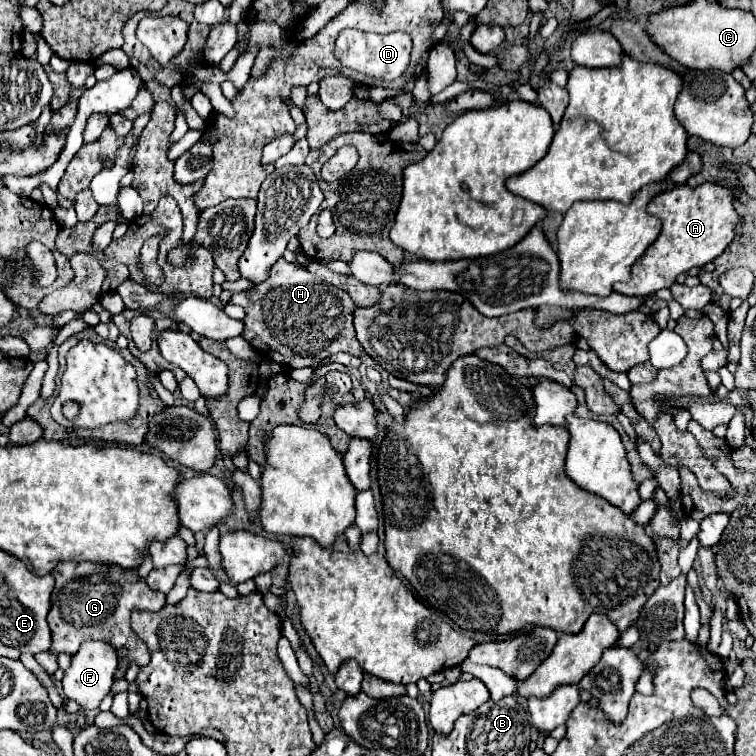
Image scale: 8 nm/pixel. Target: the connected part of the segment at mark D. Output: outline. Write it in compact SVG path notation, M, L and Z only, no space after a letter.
M345 29L337 36L335 42L335 58L355 70L357 74L363 74L367 78L373 78L377 82L393 82L407 70L410 63L411 39L407 33L393 32L390 34L377 34L357 29Z

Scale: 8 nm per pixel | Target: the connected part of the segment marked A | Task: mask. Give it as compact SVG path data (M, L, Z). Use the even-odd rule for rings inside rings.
M681 184L673 190L667 190L647 206L649 214L657 216L663 224L659 238L647 248L647 252L637 260L637 266L631 268L631 280L627 284L617 284L615 292L627 296L651 296L661 288L675 284L681 272L699 268L715 260L733 240L735 226L739 222L737 212L733 210L731 190L719 184L701 184L689 188Z

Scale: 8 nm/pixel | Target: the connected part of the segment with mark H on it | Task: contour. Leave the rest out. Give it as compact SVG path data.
M277 260L267 278L267 288L261 288L257 293L251 288L233 294L229 302L243 306L247 312L243 338L257 352L289 368L305 368L337 352L353 356L361 356L363 352L353 330L353 312L357 306L349 294L319 280L297 262Z

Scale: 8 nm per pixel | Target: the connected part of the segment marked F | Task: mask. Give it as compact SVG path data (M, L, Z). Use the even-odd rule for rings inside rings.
M83 642L77 654L71 658L71 666L63 676L63 692L69 700L81 704L83 710L93 710L107 696L113 686L113 672L117 670L117 652L107 642Z

